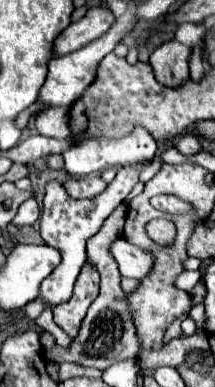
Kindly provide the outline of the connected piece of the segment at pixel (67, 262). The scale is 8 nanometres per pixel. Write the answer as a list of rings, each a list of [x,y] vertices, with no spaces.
[[[125,165],[117,171],[117,177],[107,185],[107,189],[91,199],[73,199],[65,187],[59,181],[49,181],[47,183],[47,193],[43,199],[43,213],[41,213],[41,237],[47,245],[59,249],[61,253],[61,263],[53,269],[53,273],[43,281],[41,285],[41,295],[39,301],[31,301],[23,307],[25,319],[33,321],[35,317],[41,315],[43,307],[53,307],[59,303],[65,303],[71,293],[73,293],[73,283],[83,267],[83,263],[87,261],[87,239],[93,237],[105,223],[105,219],[127,199],[127,195],[131,193],[131,189],[135,187],[135,183],[139,181],[139,171],[135,165]]]

